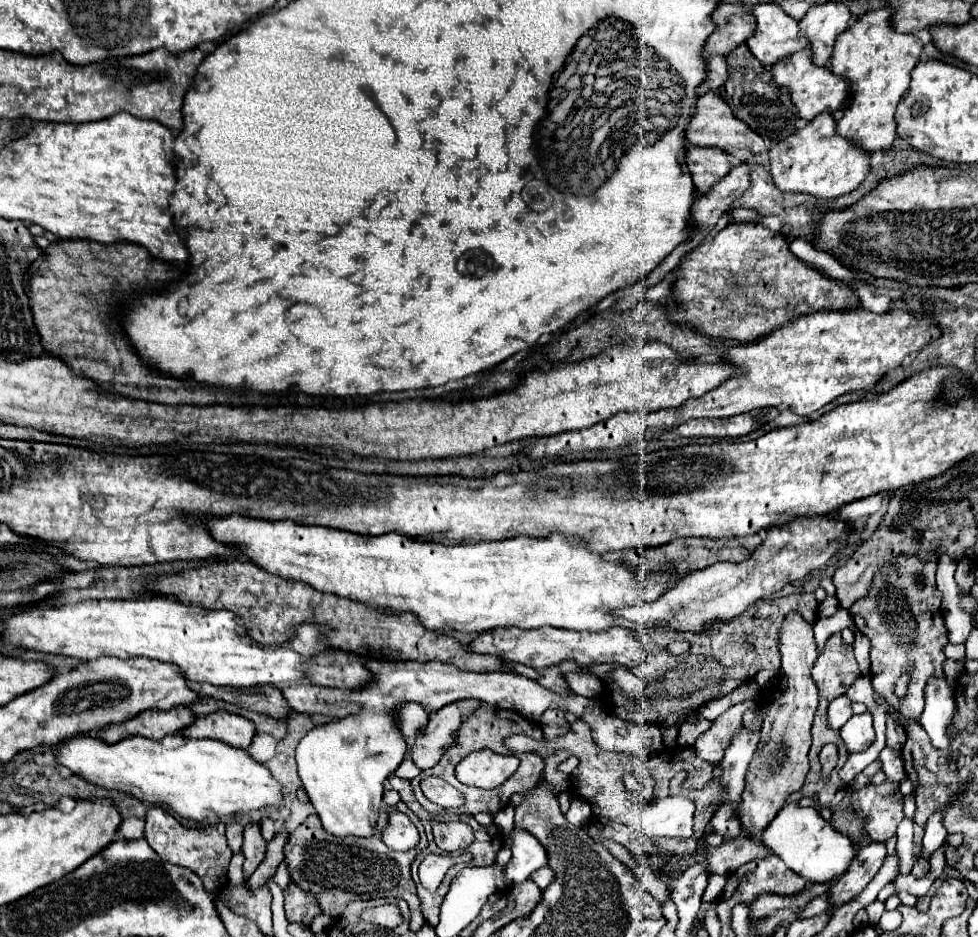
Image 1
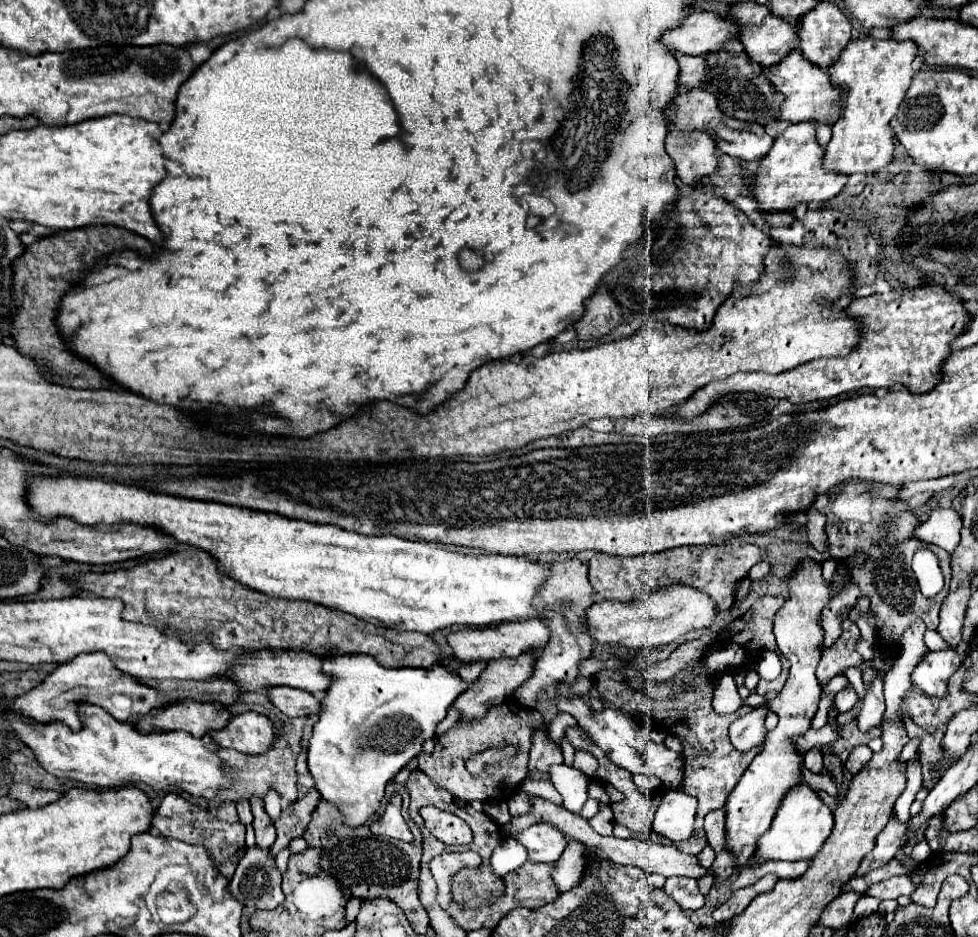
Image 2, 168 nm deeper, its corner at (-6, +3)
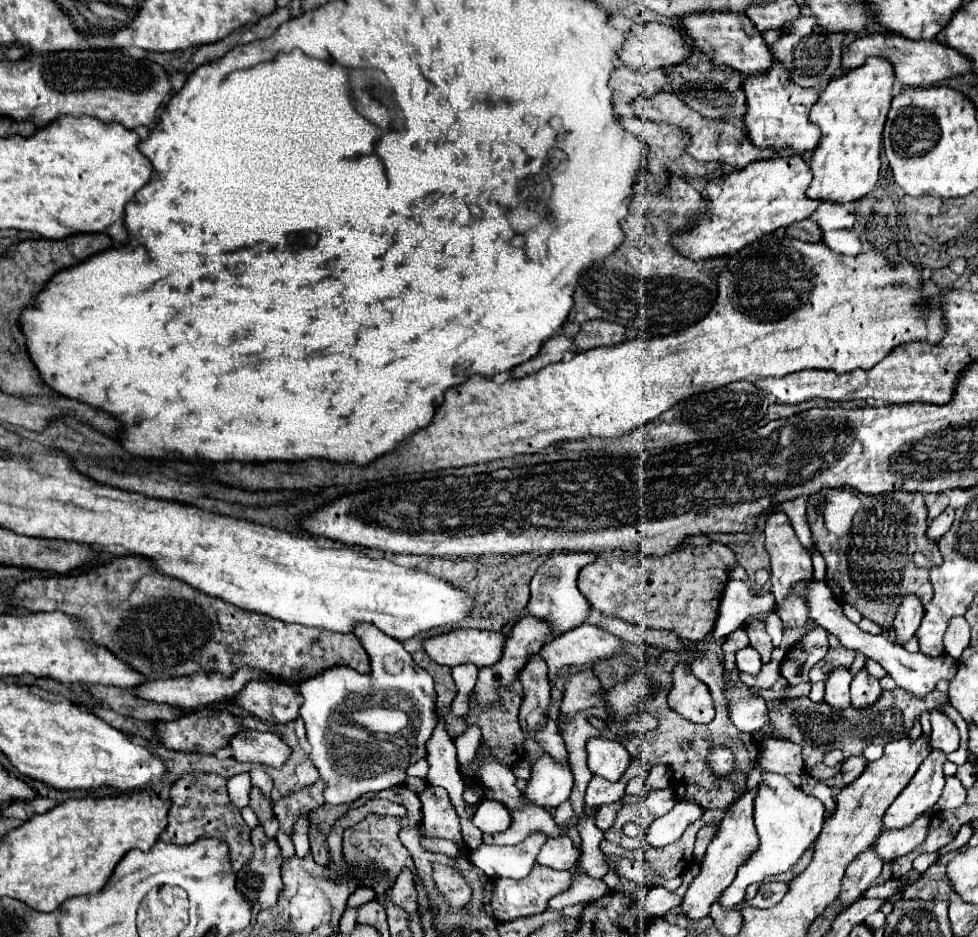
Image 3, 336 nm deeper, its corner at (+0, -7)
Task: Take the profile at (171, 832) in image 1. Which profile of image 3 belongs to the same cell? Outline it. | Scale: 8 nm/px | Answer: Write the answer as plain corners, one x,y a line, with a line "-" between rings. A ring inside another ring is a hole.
187,774
173,784
169,824
163,830
161,838
179,846
193,844
203,838
217,838
229,846
233,872
239,872
239,868
243,868
253,854
253,846
249,842
249,828
227,796
227,780
217,774

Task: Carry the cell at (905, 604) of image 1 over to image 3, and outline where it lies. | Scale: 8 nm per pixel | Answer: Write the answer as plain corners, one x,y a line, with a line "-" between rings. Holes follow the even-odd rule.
889,492
889,494
879,494
879,496
865,496
857,494
863,498
863,526
857,528
845,528
841,534
831,534
825,526
819,530
819,534
813,536
815,546
819,548
821,556
825,558
827,564
827,586
833,590
835,598
841,602
853,604
859,608
859,612
873,620
877,626
881,626
885,632
893,628
895,612
899,610
899,604
903,602
905,594
915,594
919,596
921,604
929,604
933,596
933,588
929,582
929,570
917,568
913,564
913,554
923,552
923,554
935,554
935,566
939,566
943,560
939,556
937,544
929,542
925,536
927,530
927,508
923,502
923,494
919,492

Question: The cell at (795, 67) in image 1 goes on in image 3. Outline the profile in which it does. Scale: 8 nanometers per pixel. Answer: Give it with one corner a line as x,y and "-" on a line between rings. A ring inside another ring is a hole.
773,64
765,74
745,76
743,90
747,94
747,114
743,118
745,130
755,146
769,146
777,152
805,152
815,150
815,144
821,140
821,132
815,124
809,124
809,112
819,98
819,92
813,88
799,88
791,84
791,76
787,76
787,68
783,64

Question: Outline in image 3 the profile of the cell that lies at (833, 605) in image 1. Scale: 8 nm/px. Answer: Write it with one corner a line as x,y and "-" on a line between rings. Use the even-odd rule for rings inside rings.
945,508
943,514
939,514
935,520
931,520
929,528
927,528
927,538
937,544
941,540
941,536
951,528
953,524
953,516
955,516
955,510
953,508

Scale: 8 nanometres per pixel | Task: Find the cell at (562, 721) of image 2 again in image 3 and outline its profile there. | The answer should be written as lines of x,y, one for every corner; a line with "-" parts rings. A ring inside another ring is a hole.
585,622
569,632
565,632
563,636
557,636
555,640
547,642
541,650
541,656
545,658
545,662
549,664
549,680
551,684
557,682
557,672
563,668
563,666
570,666
572,664
579,664
582,666
593,665
593,662
597,660
605,660
605,658
613,658
617,654
623,654
629,650
631,644
627,644
625,640
621,638
615,638
611,632
599,628
597,624
591,624
591,622

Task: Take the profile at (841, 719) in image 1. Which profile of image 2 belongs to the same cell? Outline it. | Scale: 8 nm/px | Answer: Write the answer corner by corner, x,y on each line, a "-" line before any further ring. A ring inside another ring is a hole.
849,684
847,688
843,688
843,690
835,696
835,706
837,706
839,712
849,712
849,710
857,704
857,700
859,700
859,696
857,696
857,692
853,690
853,686

